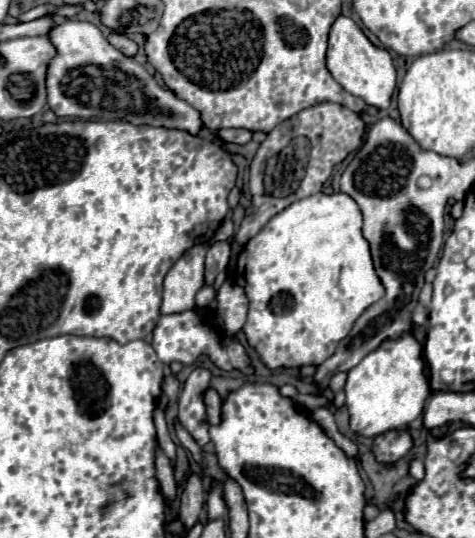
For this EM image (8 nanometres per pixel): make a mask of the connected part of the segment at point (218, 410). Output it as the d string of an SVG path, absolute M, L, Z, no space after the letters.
M209 387L205 393L203 393L203 403L207 407L207 421L211 425L219 425L221 423L221 413L223 413L223 399L221 395L217 393L217 389Z

